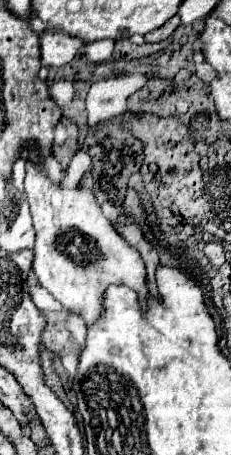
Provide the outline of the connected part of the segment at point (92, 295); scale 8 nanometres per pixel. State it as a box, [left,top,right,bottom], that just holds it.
[24,162,148,328]

